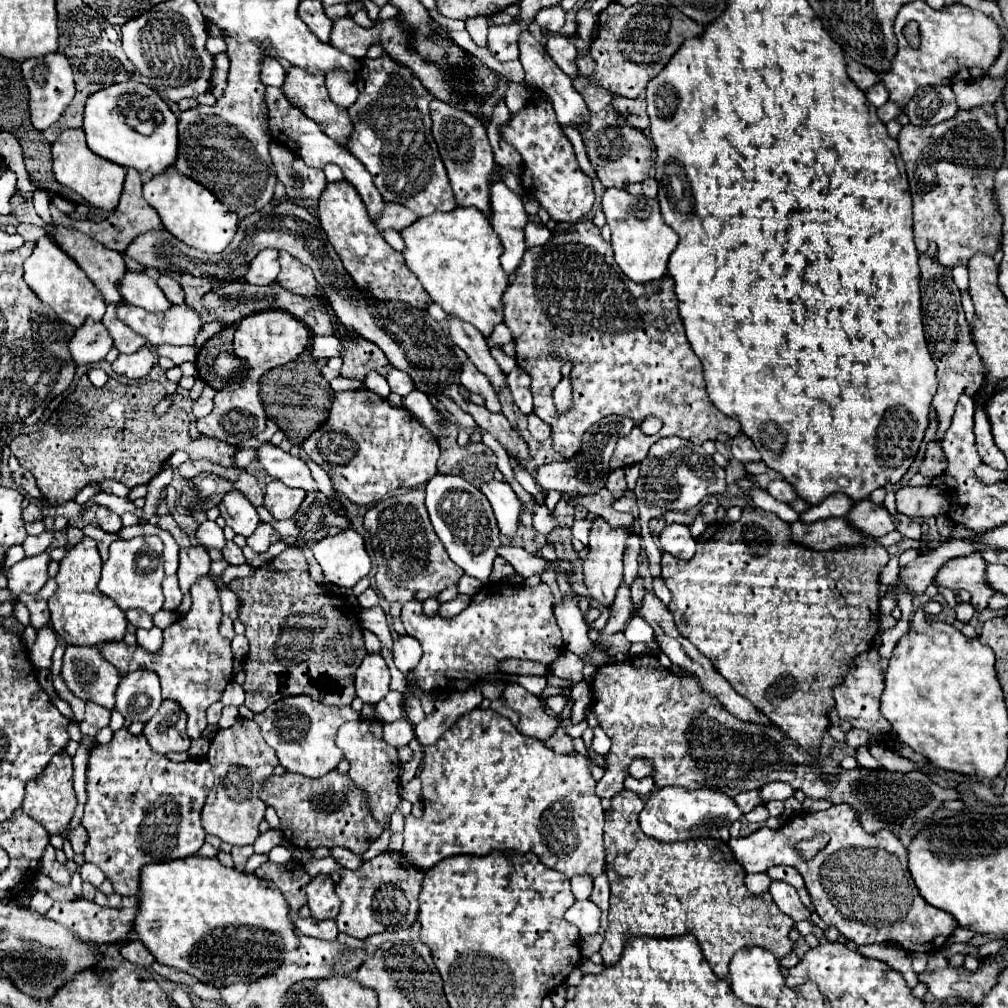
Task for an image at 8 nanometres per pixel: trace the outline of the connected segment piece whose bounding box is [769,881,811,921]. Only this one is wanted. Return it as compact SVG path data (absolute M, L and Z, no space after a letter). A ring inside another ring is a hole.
M773 881L769 887L769 893L773 895L777 907L789 915L793 921L811 921L811 911L799 901L799 895L795 887L783 883L783 881Z

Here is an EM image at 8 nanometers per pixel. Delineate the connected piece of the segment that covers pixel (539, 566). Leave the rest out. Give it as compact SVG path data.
M501 545L497 549L497 555L503 557L521 577L531 577L535 573L541 573L545 567L545 559L537 559L517 545Z

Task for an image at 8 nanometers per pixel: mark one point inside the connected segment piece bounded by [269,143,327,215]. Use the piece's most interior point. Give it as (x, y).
(301, 181)

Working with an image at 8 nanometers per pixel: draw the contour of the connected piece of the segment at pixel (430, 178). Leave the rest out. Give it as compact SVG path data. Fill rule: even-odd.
M381 55L379 59L363 59L357 71L359 99L349 107L355 123L353 135L345 145L371 173L375 187L387 203L401 203L417 215L457 209L445 165L439 157L437 143L431 135L429 103L431 95L413 79L407 67L401 67Z

